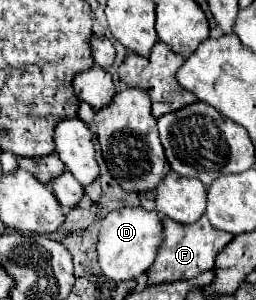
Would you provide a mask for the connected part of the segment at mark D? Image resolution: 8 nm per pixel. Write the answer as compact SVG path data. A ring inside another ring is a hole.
M124 207L118 211L110 211L102 219L102 227L100 227L98 263L104 275L114 281L134 279L150 269L162 245L162 239L164 239L162 215L158 211L146 211L142 207Z

